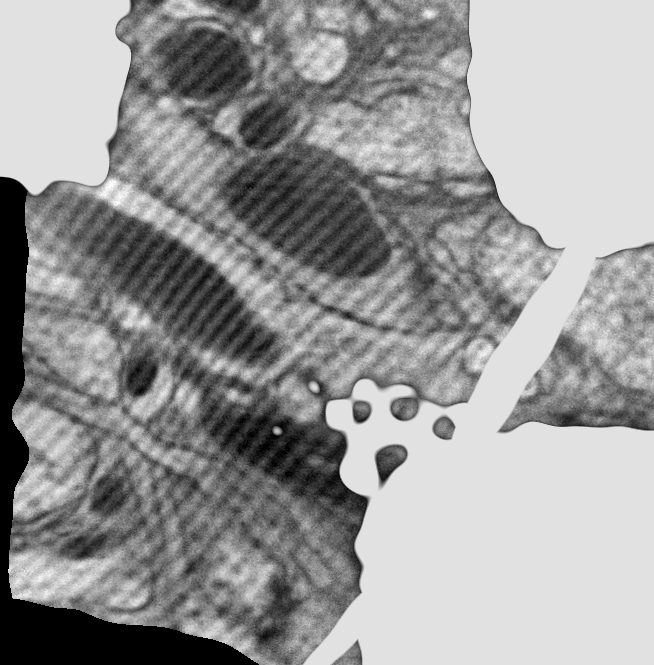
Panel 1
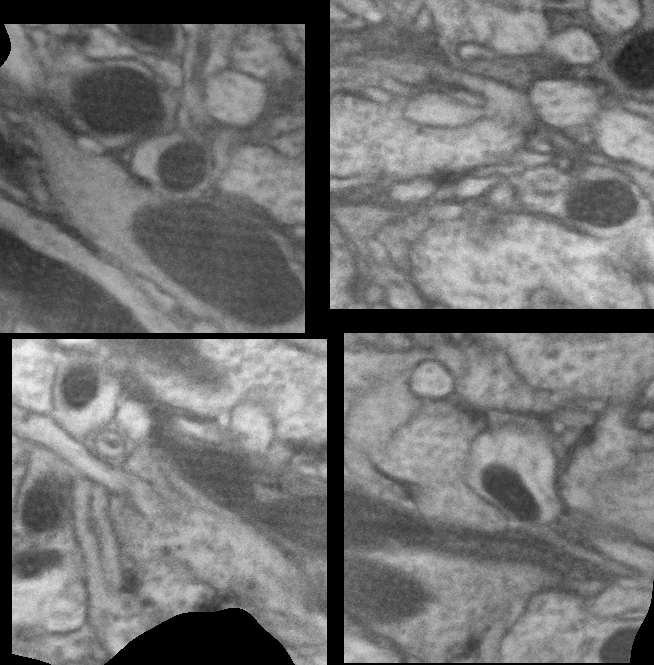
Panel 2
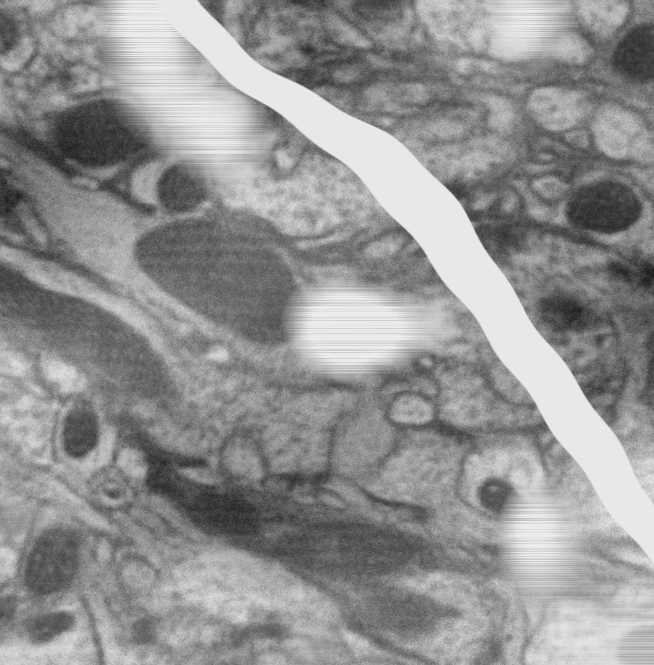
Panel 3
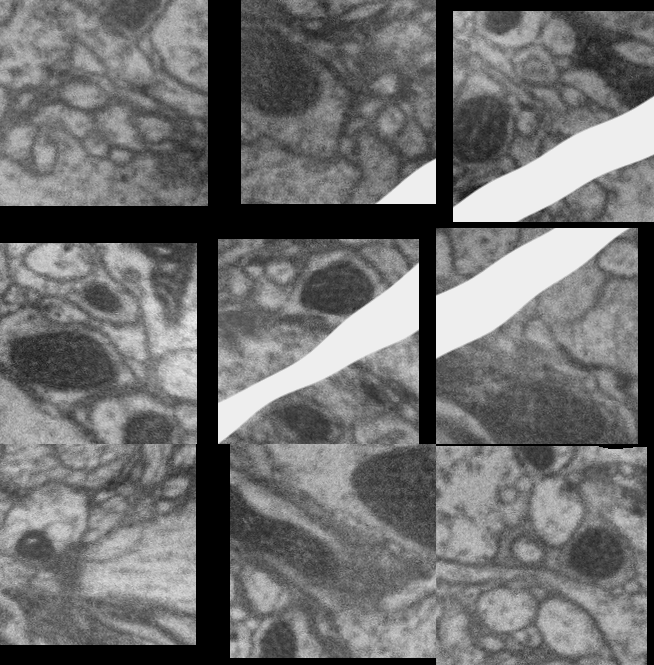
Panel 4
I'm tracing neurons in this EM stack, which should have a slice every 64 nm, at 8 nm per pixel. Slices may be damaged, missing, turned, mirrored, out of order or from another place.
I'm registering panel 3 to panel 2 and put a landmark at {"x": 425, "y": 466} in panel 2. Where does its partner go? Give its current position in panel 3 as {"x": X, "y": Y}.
{"x": 422, "y": 490}

